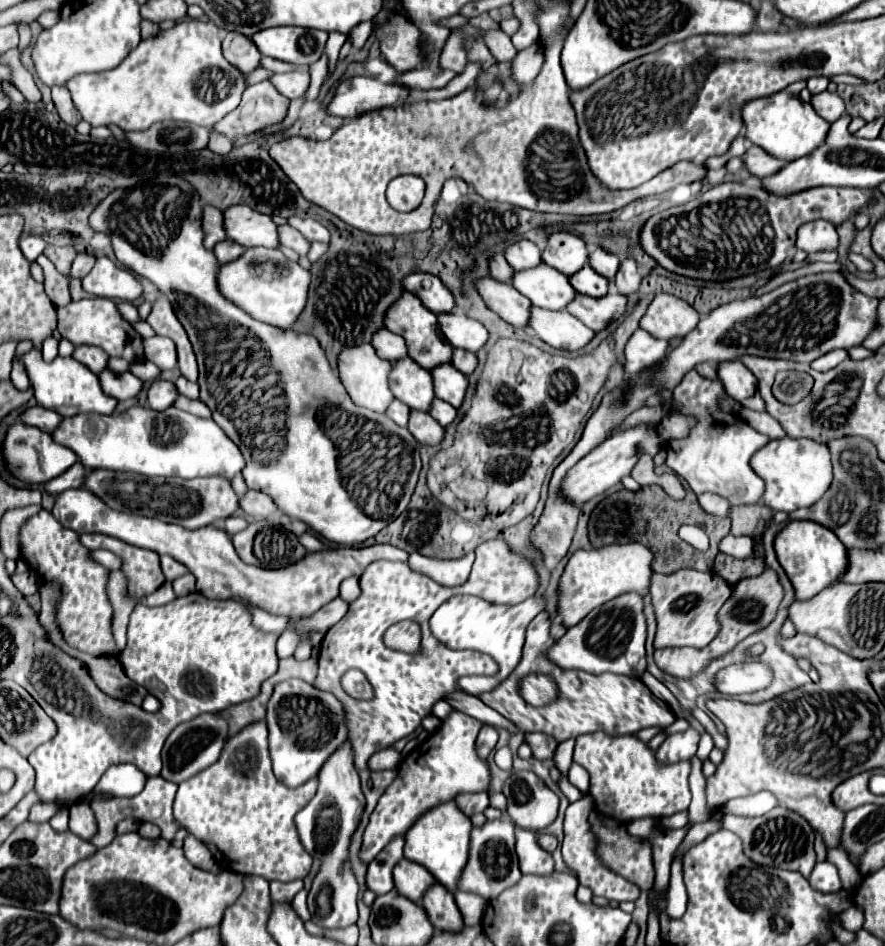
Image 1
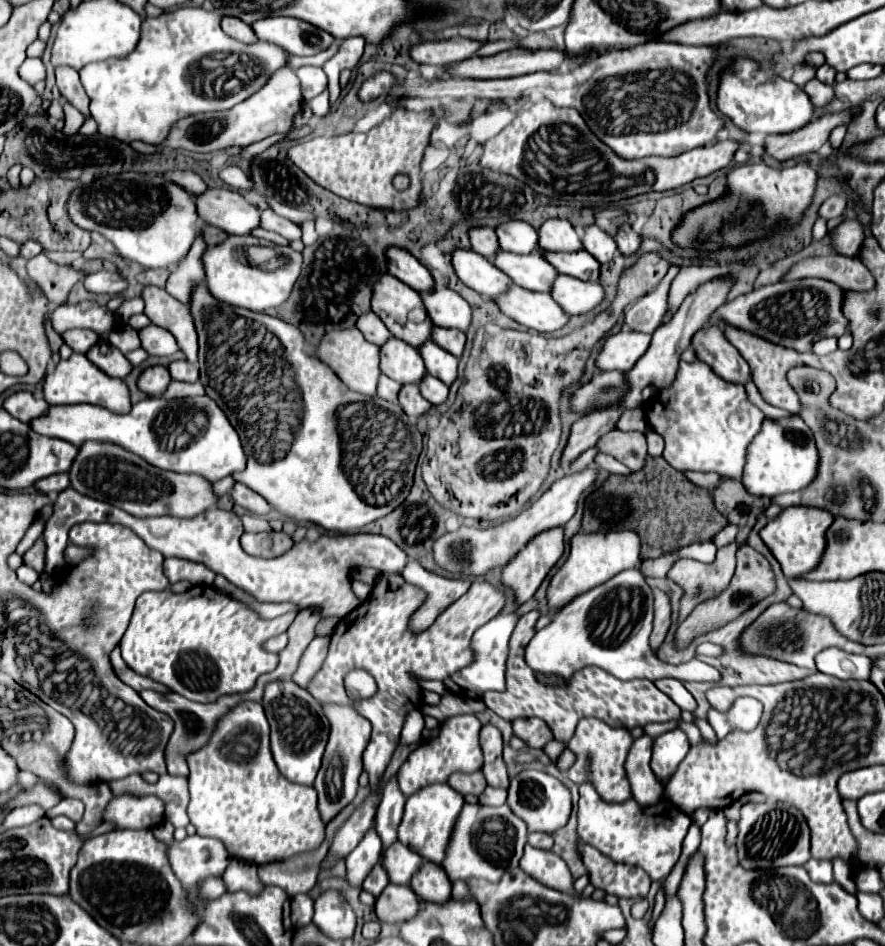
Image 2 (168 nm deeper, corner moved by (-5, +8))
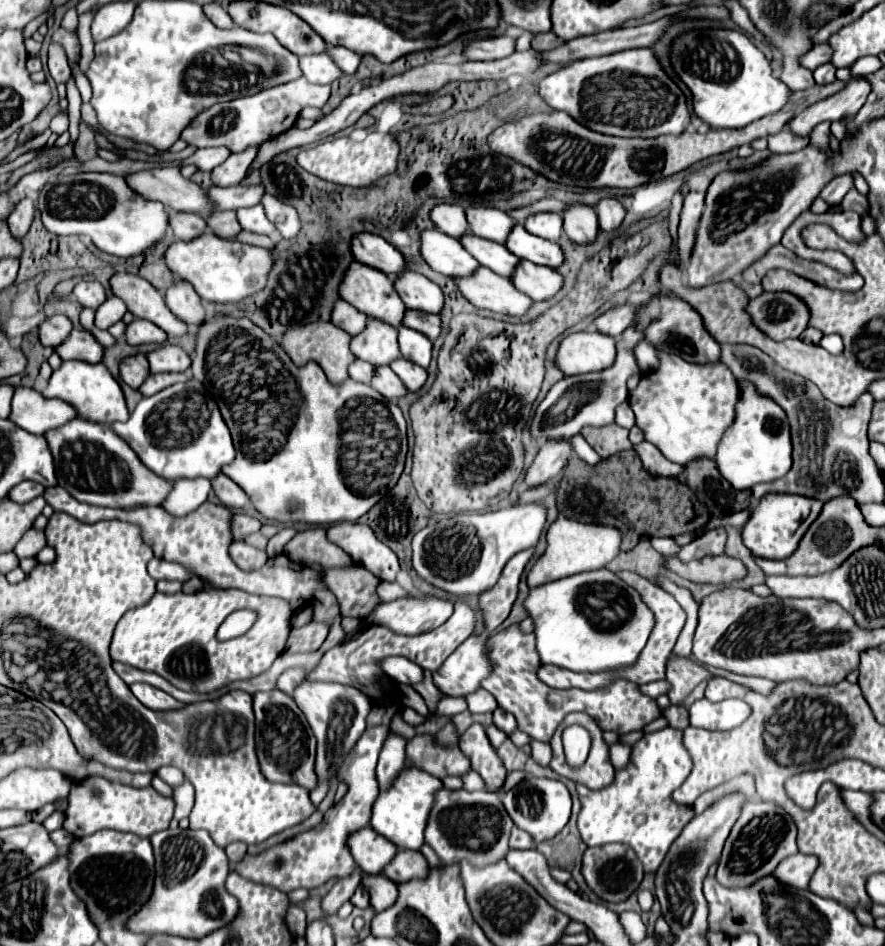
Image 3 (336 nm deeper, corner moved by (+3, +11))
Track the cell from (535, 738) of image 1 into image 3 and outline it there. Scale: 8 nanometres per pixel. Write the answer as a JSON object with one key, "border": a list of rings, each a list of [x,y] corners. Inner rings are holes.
{"border":[[[496,708],[496,710],[492,712],[492,716],[494,716],[494,724],[496,724],[500,730],[504,730],[506,734],[510,734],[512,730],[516,730],[514,716],[508,714],[508,712],[504,712],[502,708]]]}

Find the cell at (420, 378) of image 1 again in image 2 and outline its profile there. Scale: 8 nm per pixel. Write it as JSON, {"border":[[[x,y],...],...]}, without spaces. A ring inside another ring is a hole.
{"border":[[[392,337],[382,345],[382,373],[402,385],[420,385],[426,377],[426,365],[418,349]]]}

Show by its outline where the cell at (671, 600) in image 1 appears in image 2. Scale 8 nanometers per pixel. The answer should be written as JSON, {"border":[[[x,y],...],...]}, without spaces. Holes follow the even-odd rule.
{"border":[[[730,543],[722,549],[718,549],[718,555],[716,555],[716,561],[714,563],[698,563],[694,559],[678,559],[670,571],[668,571],[668,579],[674,581],[676,585],[682,587],[682,597],[680,597],[680,611],[678,611],[678,623],[682,623],[700,603],[708,601],[708,599],[714,599],[718,597],[718,593],[726,591],[726,587],[730,585],[730,579],[732,579],[732,573],[734,573],[734,567],[736,567],[736,559],[734,559],[734,553],[736,553],[736,543]]]}

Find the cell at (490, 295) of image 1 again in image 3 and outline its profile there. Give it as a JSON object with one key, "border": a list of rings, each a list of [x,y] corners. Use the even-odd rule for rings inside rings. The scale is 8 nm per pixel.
{"border":[[[438,230],[420,232],[420,254],[432,270],[450,278],[470,274],[474,268],[478,268],[478,262],[466,254],[456,238],[450,238]]]}

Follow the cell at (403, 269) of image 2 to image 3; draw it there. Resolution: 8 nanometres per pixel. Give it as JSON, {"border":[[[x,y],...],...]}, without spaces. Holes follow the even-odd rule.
{"border":[[[370,232],[354,234],[350,240],[350,250],[354,260],[372,266],[388,276],[396,276],[404,268],[402,254],[392,244],[388,244],[382,236]]]}

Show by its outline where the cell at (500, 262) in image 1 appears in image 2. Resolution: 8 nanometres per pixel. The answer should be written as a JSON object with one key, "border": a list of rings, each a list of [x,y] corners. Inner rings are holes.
{"border":[[[480,227],[480,229],[472,229],[470,231],[470,241],[472,241],[472,249],[476,253],[480,253],[482,257],[486,257],[488,261],[494,261],[500,245],[498,245],[498,237],[496,231],[490,227]]]}

